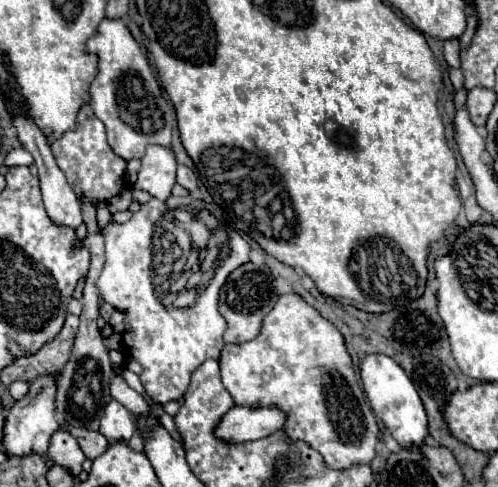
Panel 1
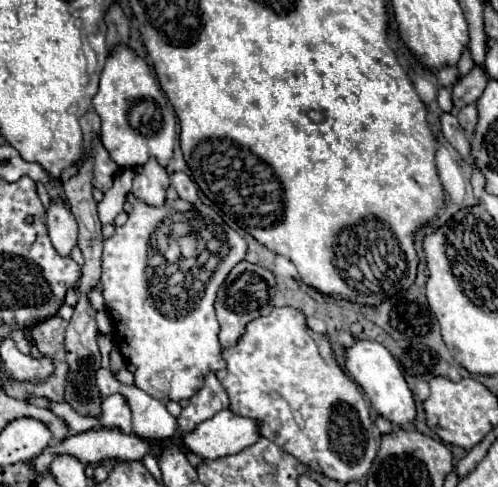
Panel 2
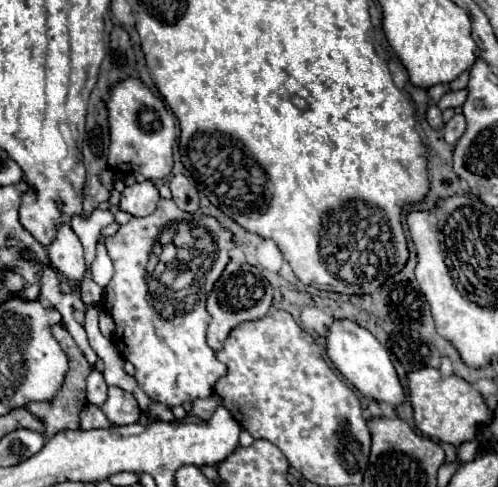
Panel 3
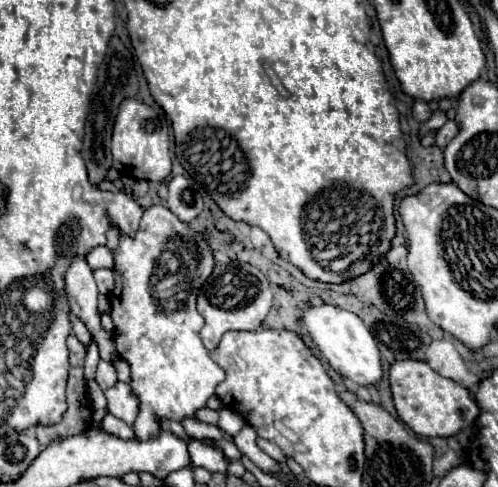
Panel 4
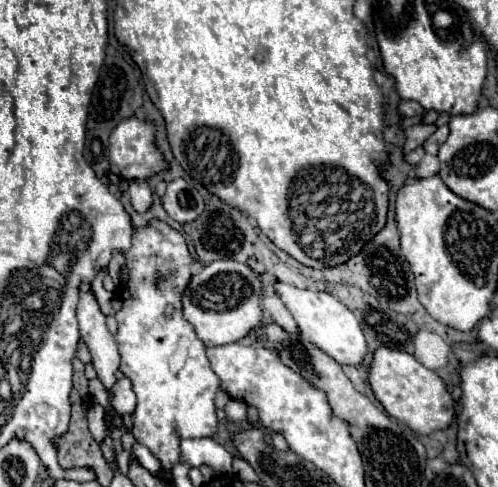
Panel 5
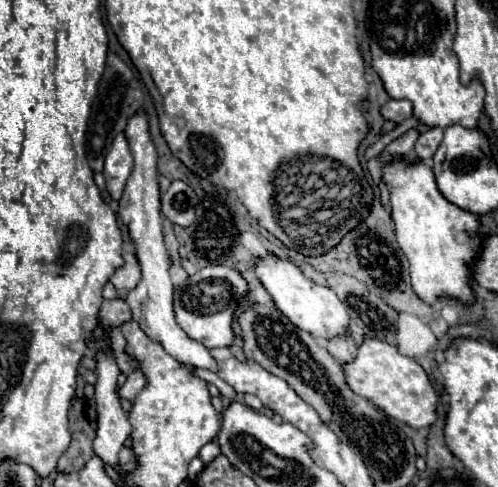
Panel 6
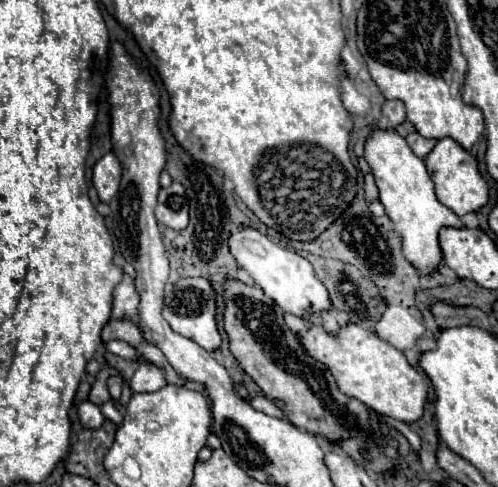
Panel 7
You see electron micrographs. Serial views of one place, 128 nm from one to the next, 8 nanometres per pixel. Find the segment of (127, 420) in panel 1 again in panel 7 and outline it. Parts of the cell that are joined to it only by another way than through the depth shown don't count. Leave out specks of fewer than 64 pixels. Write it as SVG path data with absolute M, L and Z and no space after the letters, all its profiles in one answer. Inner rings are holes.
M142 362L130 380L130 388L134 392L156 392L166 384L164 370L152 362Z

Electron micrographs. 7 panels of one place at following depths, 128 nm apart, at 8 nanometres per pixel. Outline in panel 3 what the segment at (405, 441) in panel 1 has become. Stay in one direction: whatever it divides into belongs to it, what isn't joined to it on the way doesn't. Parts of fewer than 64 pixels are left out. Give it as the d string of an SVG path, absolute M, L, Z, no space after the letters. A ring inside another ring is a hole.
M334 320L326 328L326 354L332 360L334 368L352 384L356 386L366 398L374 398L378 402L386 402L390 406L398 406L404 400L402 384L396 376L396 370L390 362L388 350L372 336L370 330L362 328L352 320Z

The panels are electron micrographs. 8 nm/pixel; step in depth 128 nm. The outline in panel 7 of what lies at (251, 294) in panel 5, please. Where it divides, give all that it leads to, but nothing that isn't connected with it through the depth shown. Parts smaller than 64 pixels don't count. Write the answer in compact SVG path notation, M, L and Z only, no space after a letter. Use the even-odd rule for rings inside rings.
M186 278L186 280L180 280L178 284L174 284L172 288L166 290L164 302L166 304L164 304L162 316L166 318L166 322L170 324L170 328L176 334L182 334L184 338L194 340L198 346L202 346L208 352L212 352L212 350L216 350L220 346L222 338L218 334L216 320L214 320L216 300L214 300L214 290L212 290L212 286L210 286L208 280L204 280L204 278ZM176 290L178 290L178 298L176 298Z

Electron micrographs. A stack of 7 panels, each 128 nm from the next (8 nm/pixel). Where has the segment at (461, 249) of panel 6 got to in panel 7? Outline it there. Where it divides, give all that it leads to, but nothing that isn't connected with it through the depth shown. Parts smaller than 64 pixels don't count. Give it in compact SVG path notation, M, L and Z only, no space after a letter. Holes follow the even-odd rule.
M372 128L364 144L364 158L374 174L374 182L380 190L380 202L386 208L388 218L394 222L394 228L402 236L404 256L422 272L436 270L442 264L442 252L438 246L438 230L444 226L460 228L458 216L440 204L434 192L434 182L426 172L424 160L418 158L406 140L390 128Z

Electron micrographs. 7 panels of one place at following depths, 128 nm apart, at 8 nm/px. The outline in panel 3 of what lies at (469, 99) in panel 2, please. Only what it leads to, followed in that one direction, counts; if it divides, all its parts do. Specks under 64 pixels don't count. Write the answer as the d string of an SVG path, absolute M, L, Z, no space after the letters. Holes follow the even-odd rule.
M466 90L446 92L446 94L442 96L442 100L438 102L438 108L440 108L440 110L446 110L446 108L450 108L450 106L458 108L458 106L462 106L462 104L464 104L464 100L466 100Z

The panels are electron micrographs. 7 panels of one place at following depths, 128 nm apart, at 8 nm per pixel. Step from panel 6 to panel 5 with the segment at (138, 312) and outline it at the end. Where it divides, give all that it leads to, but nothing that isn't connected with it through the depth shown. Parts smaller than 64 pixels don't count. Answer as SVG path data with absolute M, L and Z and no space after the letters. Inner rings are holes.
M130 180L126 194L130 196L130 204L138 214L144 214L152 206L152 190L148 180Z

